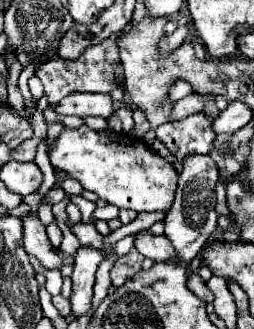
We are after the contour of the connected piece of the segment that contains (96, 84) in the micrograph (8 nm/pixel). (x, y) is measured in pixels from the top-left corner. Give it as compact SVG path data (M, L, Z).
M105 39L93 47L87 47L81 53L81 57L77 57L75 61L65 61L65 59L45 61L45 65L39 65L35 75L43 83L43 91L47 95L49 105L57 105L57 101L67 97L69 93L111 93L117 87L117 79L119 79L119 87L123 85L123 73L121 73L117 43L113 39Z

